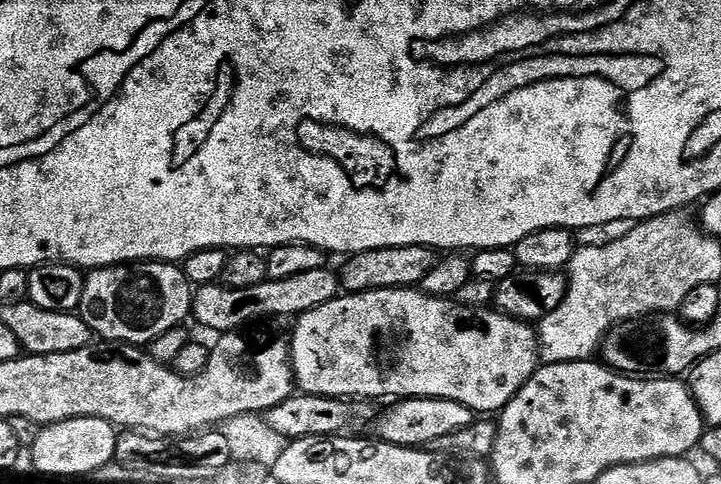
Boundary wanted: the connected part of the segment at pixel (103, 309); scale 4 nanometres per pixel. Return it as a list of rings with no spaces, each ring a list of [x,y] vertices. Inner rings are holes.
[[[149,260],[91,269],[84,277],[78,314],[101,341],[147,346],[192,316],[194,286],[176,262]]]

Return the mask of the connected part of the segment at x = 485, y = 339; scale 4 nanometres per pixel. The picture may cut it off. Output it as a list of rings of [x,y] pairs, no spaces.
[[[387,288],[373,292],[341,294],[336,299],[295,317],[294,324],[296,324],[296,329],[290,332],[292,374],[299,391],[310,396],[334,396],[337,398],[369,396],[372,400],[380,400],[383,396],[392,396],[391,398],[425,396],[426,398],[449,399],[450,402],[461,403],[462,406],[471,408],[476,414],[492,414],[488,412],[496,414],[516,397],[516,391],[536,373],[536,369],[541,363],[538,332],[531,323],[515,320],[491,307],[471,308],[456,303],[452,298],[427,296],[425,292],[416,288]]]

